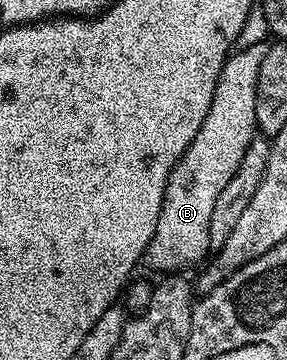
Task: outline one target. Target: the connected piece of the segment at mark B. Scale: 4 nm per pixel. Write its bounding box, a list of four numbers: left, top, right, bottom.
[142,42,268,273]

